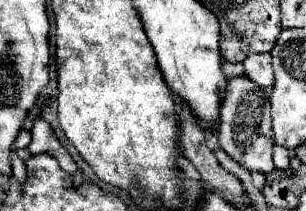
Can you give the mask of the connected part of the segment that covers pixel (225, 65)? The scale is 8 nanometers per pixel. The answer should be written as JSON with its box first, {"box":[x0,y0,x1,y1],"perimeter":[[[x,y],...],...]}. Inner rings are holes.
{"box":[222,60,246,80],"perimeter":[[[224,60],[224,62],[222,62],[222,72],[224,72],[224,76],[226,76],[228,80],[238,78],[238,76],[246,76],[246,74],[244,74],[242,64],[230,64],[228,60]]]}

